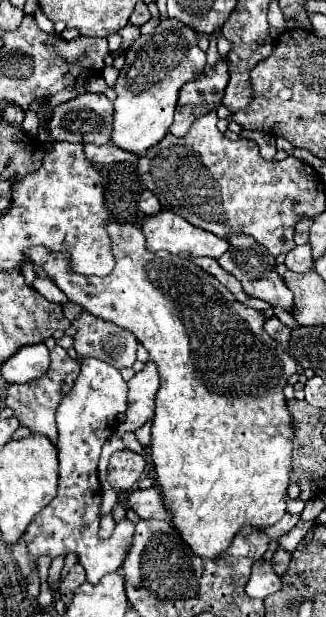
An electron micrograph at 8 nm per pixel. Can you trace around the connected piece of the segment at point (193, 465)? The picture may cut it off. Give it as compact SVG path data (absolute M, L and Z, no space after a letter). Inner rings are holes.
M109 223L107 225L111 243L113 243L113 255L115 255L115 269L107 275L107 277L83 277L83 275L75 275L73 271L67 269L67 259L65 255L53 255L49 253L45 247L31 247L27 251L27 255L31 257L31 261L35 261L35 265L39 265L55 283L57 287L69 297L71 303L81 305L85 311L89 311L91 315L101 317L103 321L111 321L117 327L123 327L127 331L131 331L133 335L137 335L137 341L149 351L149 361L153 361L157 365L159 371L159 379L161 379L161 387L157 391L157 407L155 407L155 417L153 417L153 429L151 429L151 457L155 463L155 473L157 473L157 483L163 489L163 499L167 503L167 507L171 509L173 517L171 517L171 525L181 533L183 541L201 557L207 559L215 559L219 557L233 541L235 533L243 527L243 525L251 525L251 527L267 527L277 523L283 515L285 515L285 493L287 493L287 485L289 485L289 471L291 471L291 451L293 451L293 443L291 443L291 413L287 411L287 401L283 397L283 387L287 385L287 379L297 373L297 363L295 359L291 359L291 355L287 355L287 351L271 337L265 333L263 325L265 325L265 315L257 309L249 309L245 305L241 305L239 301L235 301L231 297L231 293L207 271L203 271L201 267L197 267L191 259L181 259L175 257L171 253L165 251L147 251L143 245L143 233L129 225L129 223ZM281 387L281 417L277 417L275 413L269 413L269 403L261 397L265 397L271 391L279 391ZM243 399L255 399L257 407L245 405Z

